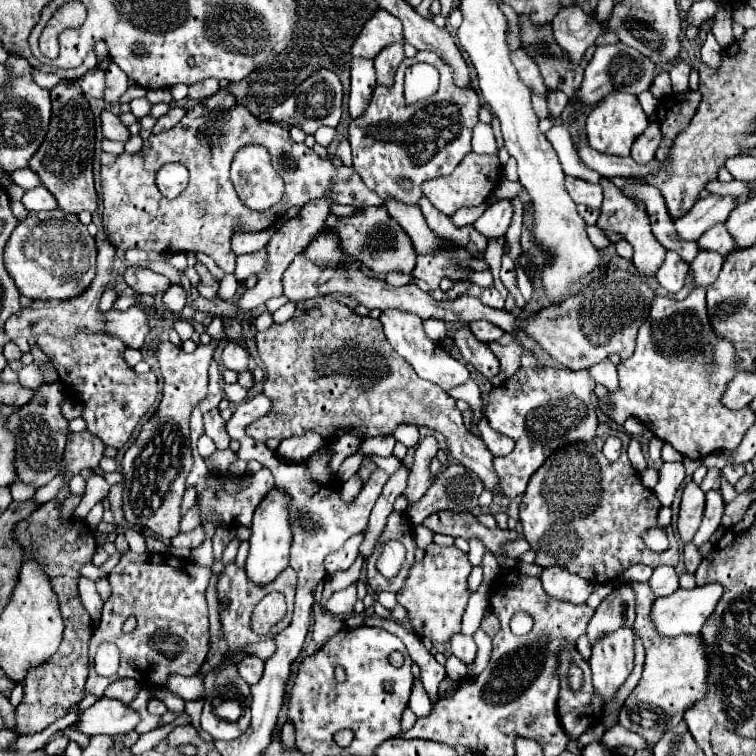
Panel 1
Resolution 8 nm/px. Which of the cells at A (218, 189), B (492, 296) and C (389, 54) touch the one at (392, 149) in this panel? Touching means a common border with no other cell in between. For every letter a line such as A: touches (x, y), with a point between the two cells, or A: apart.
A: touches (367, 186)
B: apart
C: touches (394, 76)

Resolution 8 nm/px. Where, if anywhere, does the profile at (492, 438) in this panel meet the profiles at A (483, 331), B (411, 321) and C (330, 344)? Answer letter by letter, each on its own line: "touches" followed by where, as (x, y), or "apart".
A: apart
B: apart
C: touches (487, 447)

